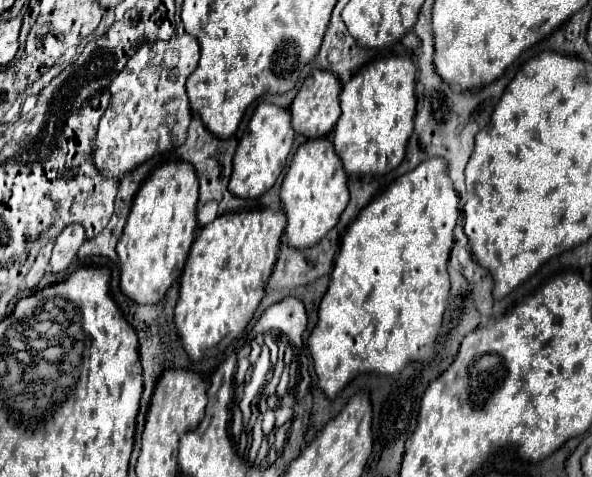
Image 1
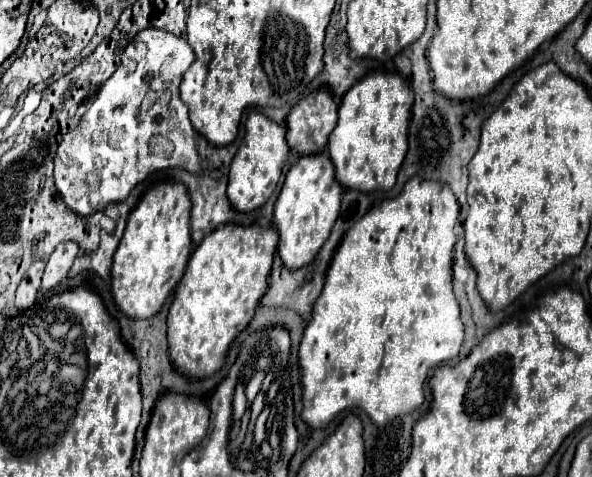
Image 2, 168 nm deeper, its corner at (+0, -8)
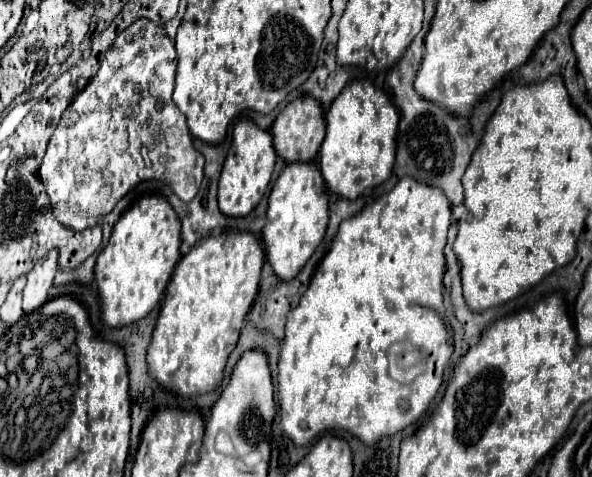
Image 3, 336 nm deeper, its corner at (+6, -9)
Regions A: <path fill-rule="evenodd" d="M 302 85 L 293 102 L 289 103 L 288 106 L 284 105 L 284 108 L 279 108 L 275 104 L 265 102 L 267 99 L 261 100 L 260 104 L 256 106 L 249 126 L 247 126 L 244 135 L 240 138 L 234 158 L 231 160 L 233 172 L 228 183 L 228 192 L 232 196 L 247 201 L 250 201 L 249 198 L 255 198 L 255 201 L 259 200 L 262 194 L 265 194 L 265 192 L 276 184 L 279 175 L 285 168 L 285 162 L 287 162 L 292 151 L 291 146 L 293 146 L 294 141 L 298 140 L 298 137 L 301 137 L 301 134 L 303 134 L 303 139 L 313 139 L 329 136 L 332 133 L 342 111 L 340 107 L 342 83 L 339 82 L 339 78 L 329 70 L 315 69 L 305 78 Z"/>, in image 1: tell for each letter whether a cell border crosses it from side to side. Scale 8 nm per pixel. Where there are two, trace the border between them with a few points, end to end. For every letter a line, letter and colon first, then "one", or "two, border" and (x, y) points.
A: two, border (287, 106), (292, 129), (298, 136)

